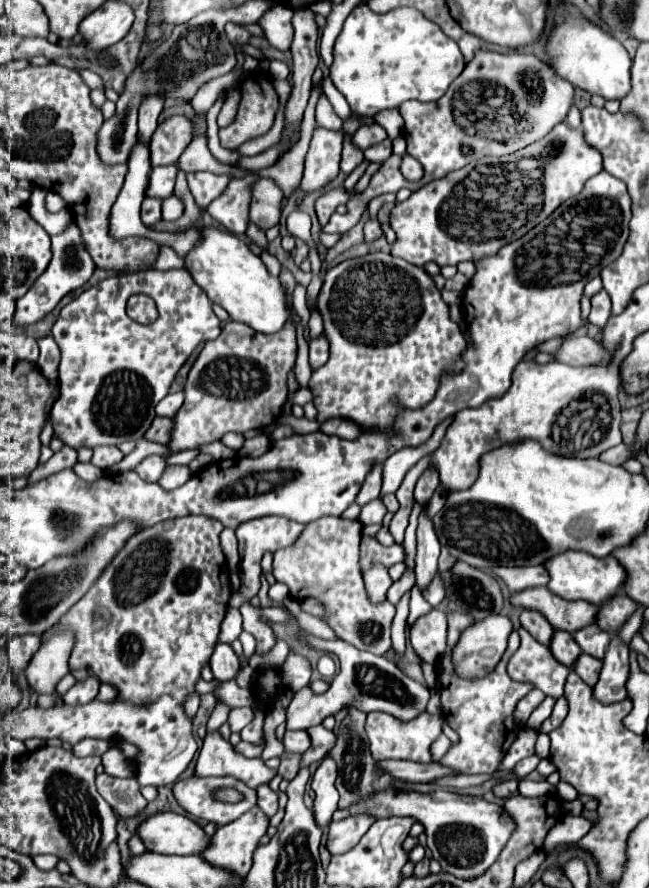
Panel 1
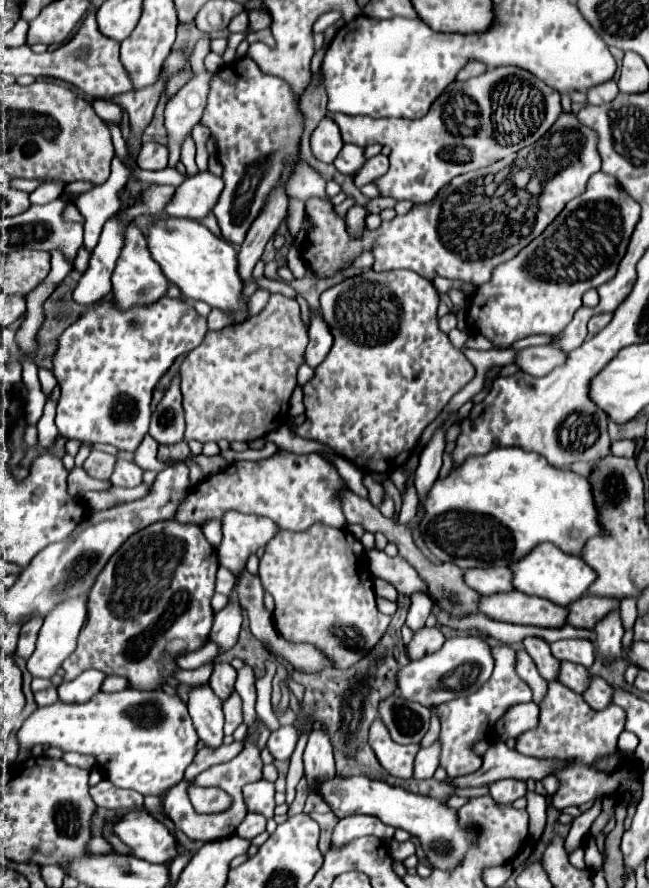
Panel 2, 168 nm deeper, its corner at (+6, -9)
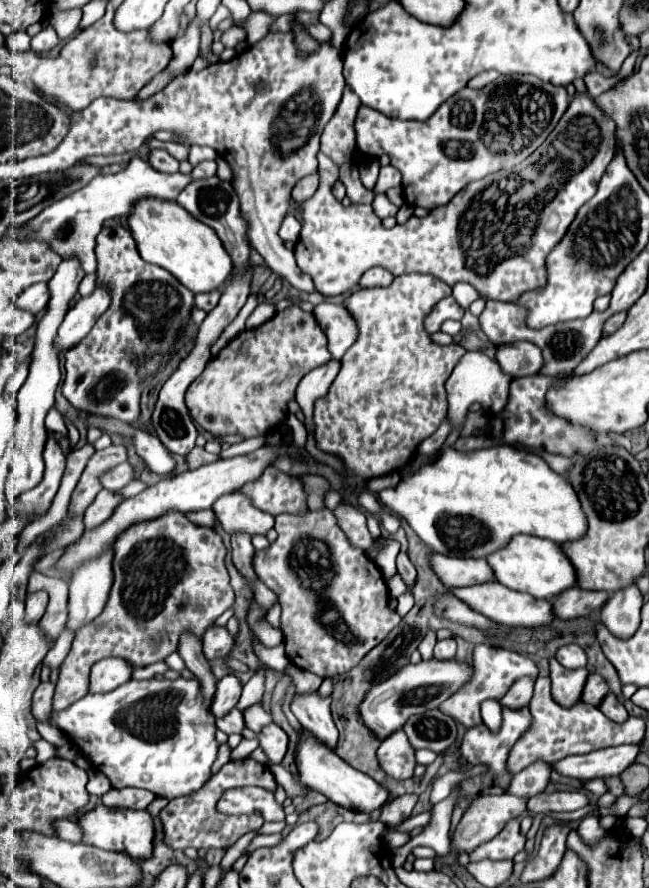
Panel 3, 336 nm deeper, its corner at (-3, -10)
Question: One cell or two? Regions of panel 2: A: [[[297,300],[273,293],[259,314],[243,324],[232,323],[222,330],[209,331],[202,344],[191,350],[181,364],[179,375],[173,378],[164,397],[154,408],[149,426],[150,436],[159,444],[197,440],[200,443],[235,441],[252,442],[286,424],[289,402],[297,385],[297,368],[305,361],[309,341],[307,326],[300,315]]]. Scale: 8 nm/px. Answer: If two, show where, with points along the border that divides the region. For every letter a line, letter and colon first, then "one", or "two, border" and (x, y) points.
A: two, border (179, 375), (180, 381), (178, 385), (182, 397), (184, 439)

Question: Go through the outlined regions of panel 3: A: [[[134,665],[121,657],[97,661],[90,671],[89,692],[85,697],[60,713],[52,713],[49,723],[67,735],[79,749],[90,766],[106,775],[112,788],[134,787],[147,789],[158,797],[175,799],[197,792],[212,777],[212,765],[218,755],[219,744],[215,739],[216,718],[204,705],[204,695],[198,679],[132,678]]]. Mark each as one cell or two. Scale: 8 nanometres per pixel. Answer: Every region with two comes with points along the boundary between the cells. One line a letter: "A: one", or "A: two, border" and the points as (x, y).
A: two, border (132, 678), (106, 692), (89, 692)

